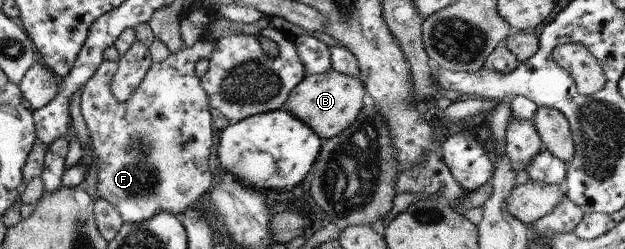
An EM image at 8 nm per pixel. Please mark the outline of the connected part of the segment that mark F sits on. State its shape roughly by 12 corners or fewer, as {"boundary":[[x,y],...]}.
{"boundary":[[104,60],[80,106],[98,194],[127,224],[211,192],[195,64],[153,63],[129,101]]}

